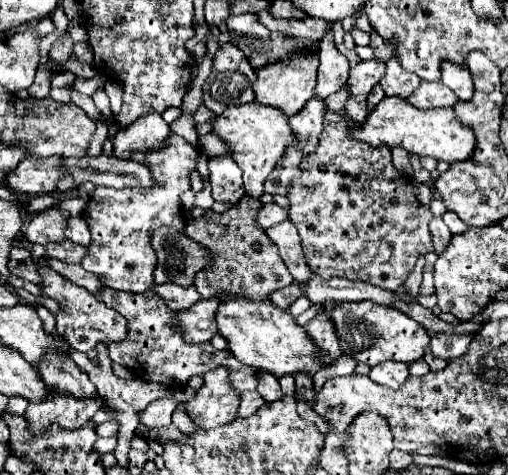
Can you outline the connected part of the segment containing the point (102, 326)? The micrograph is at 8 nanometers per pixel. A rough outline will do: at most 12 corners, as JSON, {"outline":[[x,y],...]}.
{"outline":[[41,267],[60,304],[56,330],[88,354],[126,334],[126,318],[92,292]]}

